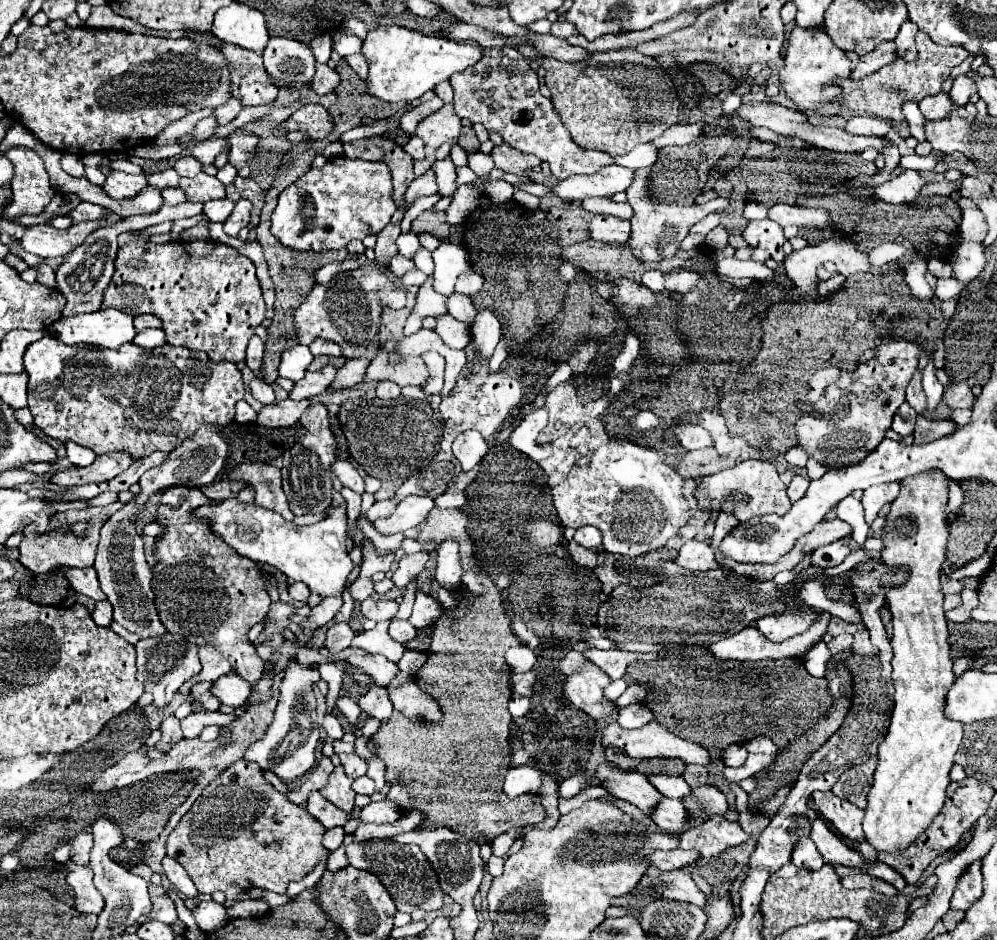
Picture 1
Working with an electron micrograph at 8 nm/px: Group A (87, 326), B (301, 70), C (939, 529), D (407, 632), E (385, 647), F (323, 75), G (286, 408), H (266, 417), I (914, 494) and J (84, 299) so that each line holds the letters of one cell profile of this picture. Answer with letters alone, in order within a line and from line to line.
A
B
C I
D
E
F
G H
J

